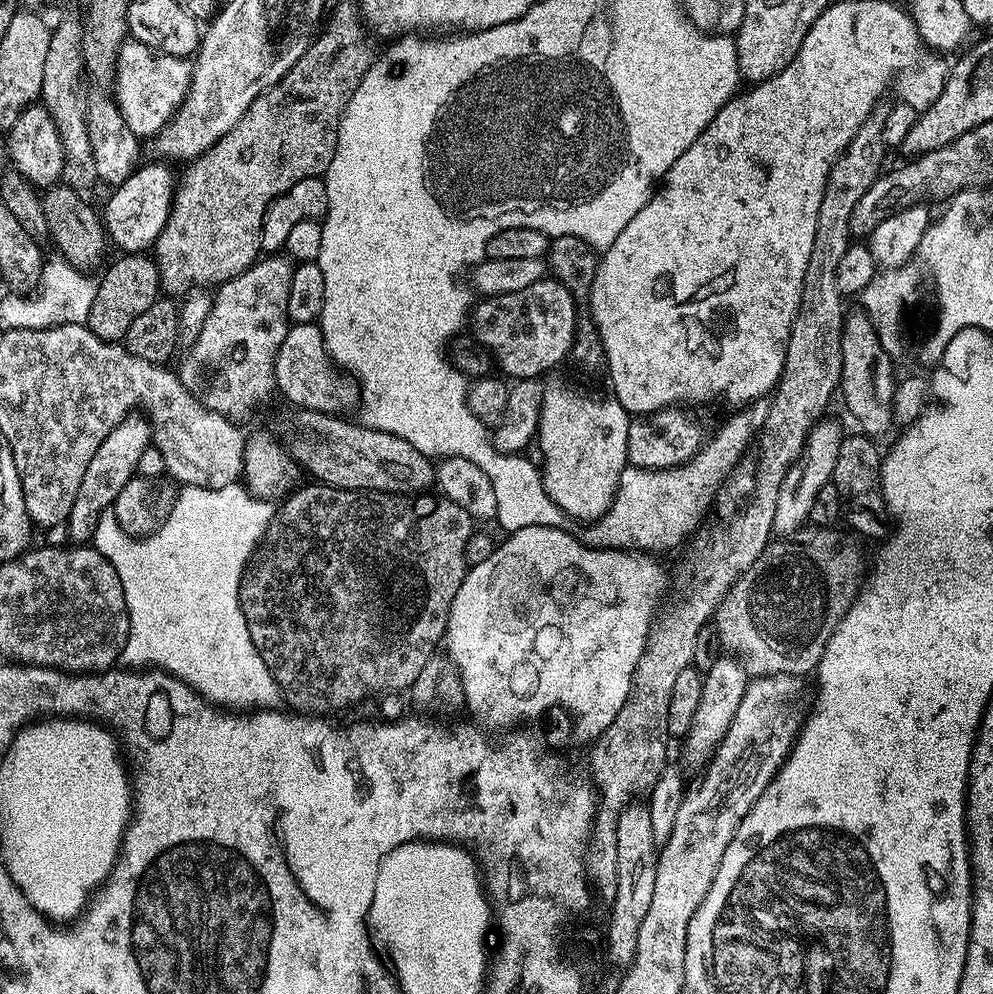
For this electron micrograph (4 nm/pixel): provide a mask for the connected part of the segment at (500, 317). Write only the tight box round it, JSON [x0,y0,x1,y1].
[470,278,576,381]

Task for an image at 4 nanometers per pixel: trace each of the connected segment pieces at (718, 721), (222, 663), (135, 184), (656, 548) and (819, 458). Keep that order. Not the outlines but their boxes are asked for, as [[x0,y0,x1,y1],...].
[[682,654,750,769],[90,483,282,710],[102,162,174,254],[595,399,770,554],[773,418,846,534]]

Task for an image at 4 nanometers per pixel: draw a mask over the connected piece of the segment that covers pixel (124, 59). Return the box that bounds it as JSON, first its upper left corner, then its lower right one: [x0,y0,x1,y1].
[114,38,186,138]

